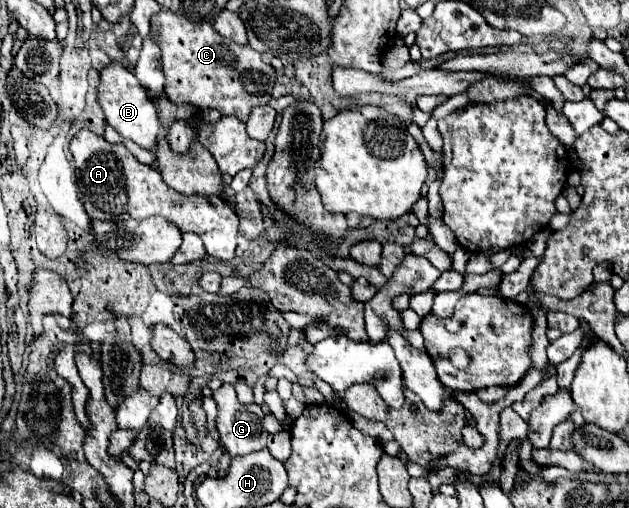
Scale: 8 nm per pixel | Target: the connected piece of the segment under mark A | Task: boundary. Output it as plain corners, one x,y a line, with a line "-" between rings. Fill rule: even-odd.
80,130
72,142
70,152
78,168
78,188
82,194
84,208
92,220
120,222
122,212
134,220
148,216
164,216
174,222
182,232
194,232
202,238
204,248
218,260
232,260
236,252
238,236
238,214
232,204
224,198
184,198
176,190
164,184
160,172
152,166
140,164
124,144
110,144
104,136
90,130
-
126,194
126,204
122,204

